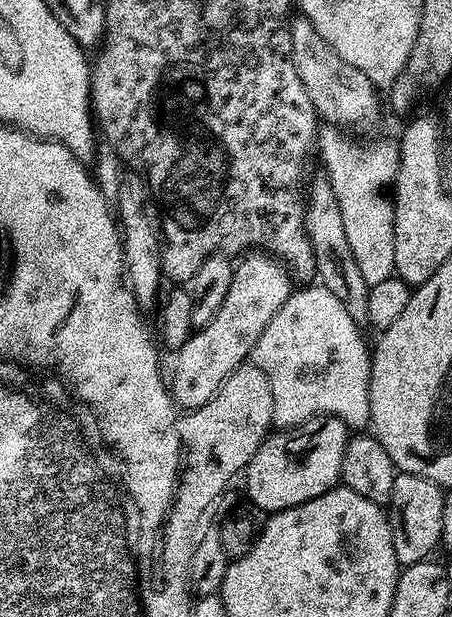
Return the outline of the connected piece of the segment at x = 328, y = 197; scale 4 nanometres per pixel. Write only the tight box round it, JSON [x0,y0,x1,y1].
[305,177,369,328]

